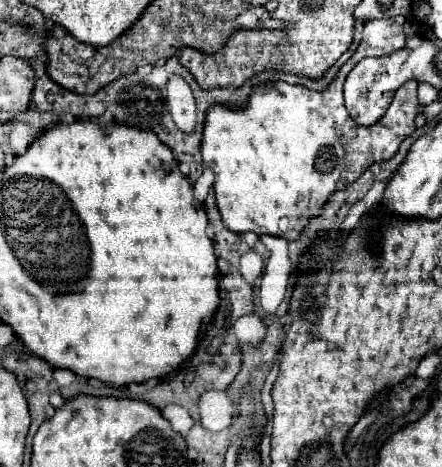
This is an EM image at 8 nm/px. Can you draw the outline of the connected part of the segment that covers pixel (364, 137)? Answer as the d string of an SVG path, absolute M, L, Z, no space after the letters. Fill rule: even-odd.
M394 16L388 20L366 22L362 40L354 52L354 56L338 70L336 78L328 84L326 90L310 90L300 84L288 84L276 80L272 84L252 86L252 92L246 100L246 108L230 110L228 106L212 106L206 112L204 134L200 144L200 154L204 164L214 172L214 194L216 204L222 216L222 222L232 232L256 232L282 236L286 240L296 240L306 226L306 218L320 214L320 206L330 198L334 190L342 190L350 182L354 182L370 164L384 162L392 158L406 136L414 132L416 118L416 86L418 82L410 80L398 88L392 104L388 106L382 120L372 126L358 126L344 106L342 86L348 72L366 56L386 56L402 46L406 46L406 36L402 32L406 18Z

